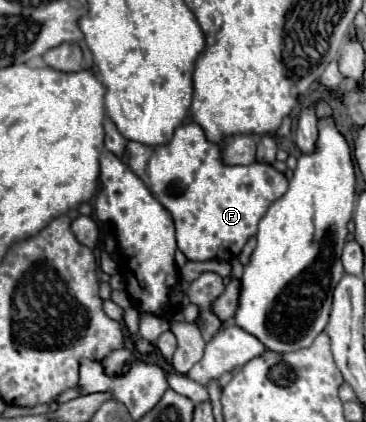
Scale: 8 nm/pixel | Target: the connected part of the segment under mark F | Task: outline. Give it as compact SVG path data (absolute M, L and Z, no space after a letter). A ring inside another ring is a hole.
M197 122L181 124L171 142L163 146L145 146L139 142L127 142L129 168L145 182L151 194L171 214L177 230L177 246L189 260L233 260L245 246L245 242L257 234L257 224L267 212L269 204L287 192L289 180L267 162L253 162L249 166L229 166L223 162L225 142L209 142L203 128Z

